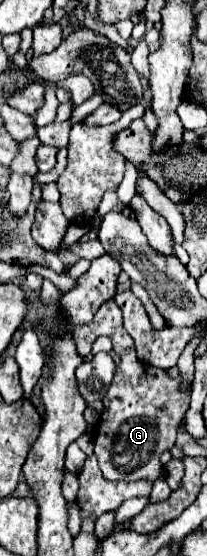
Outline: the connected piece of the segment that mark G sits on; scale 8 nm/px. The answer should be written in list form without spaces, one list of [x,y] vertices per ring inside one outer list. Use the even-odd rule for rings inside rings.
[[[112,300],[100,306],[92,324],[74,326],[74,342],[78,354],[90,354],[92,344],[98,336],[108,336],[112,340],[114,352],[120,356],[112,388],[108,388],[102,400],[104,412],[100,414],[100,420],[94,430],[94,454],[98,458],[100,470],[108,480],[156,482],[164,472],[160,456],[176,442],[176,428],[190,406],[190,392],[182,390],[180,376],[170,378],[166,370],[154,368],[138,360],[134,340],[122,326],[122,312]]]

